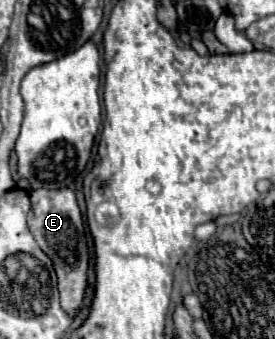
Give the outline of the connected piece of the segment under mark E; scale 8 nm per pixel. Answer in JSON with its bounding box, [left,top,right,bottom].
[28,189,88,317]

